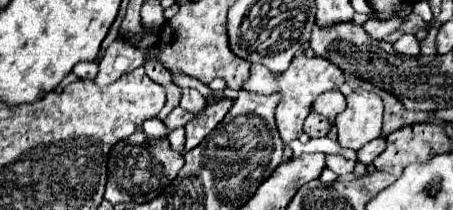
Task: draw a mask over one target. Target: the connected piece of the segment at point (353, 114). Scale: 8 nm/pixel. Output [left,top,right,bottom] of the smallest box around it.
[335,90,383,150]

